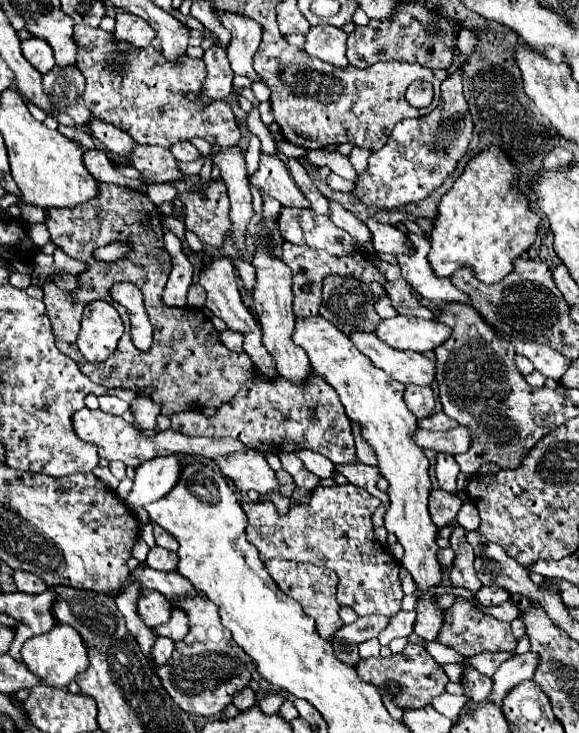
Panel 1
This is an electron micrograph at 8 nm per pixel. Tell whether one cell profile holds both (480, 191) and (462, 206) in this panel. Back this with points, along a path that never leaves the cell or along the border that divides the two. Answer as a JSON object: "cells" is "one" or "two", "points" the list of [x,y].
{"cells":"one","points":[[480,208]]}

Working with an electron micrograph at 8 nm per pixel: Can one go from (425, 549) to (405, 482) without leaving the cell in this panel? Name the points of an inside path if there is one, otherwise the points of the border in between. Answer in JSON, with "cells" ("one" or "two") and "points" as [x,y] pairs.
{"cells":"one","points":[[421,543]]}

